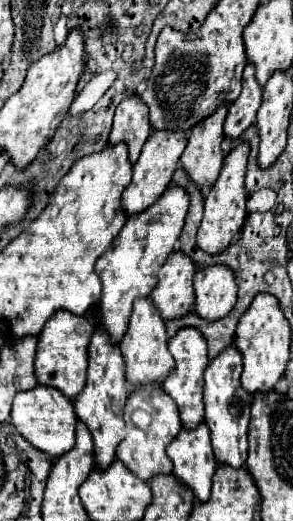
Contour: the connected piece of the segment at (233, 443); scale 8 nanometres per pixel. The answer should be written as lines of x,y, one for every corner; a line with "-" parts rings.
236,347
226,349
222,357
210,361
204,373
204,403
206,403
206,425
210,429
212,449
218,463
228,465
232,469
240,469
248,457
248,421
250,421
250,405
252,395
246,393
240,385
242,373
242,355
238,355

